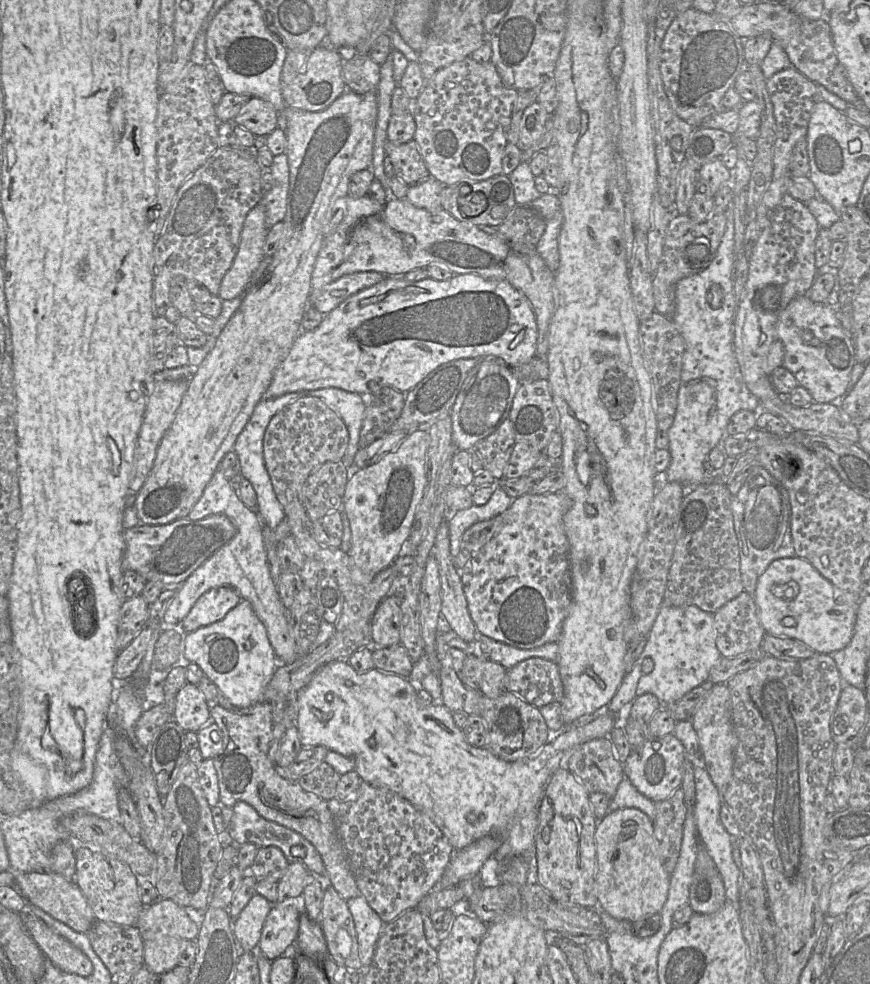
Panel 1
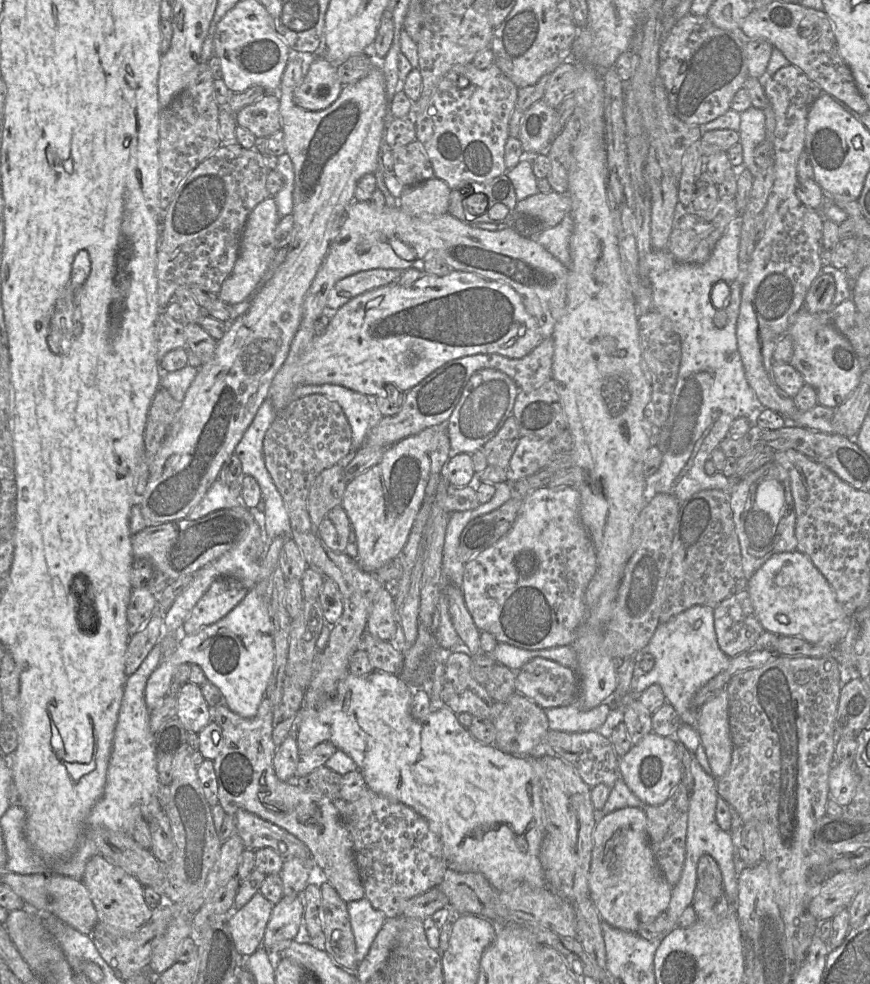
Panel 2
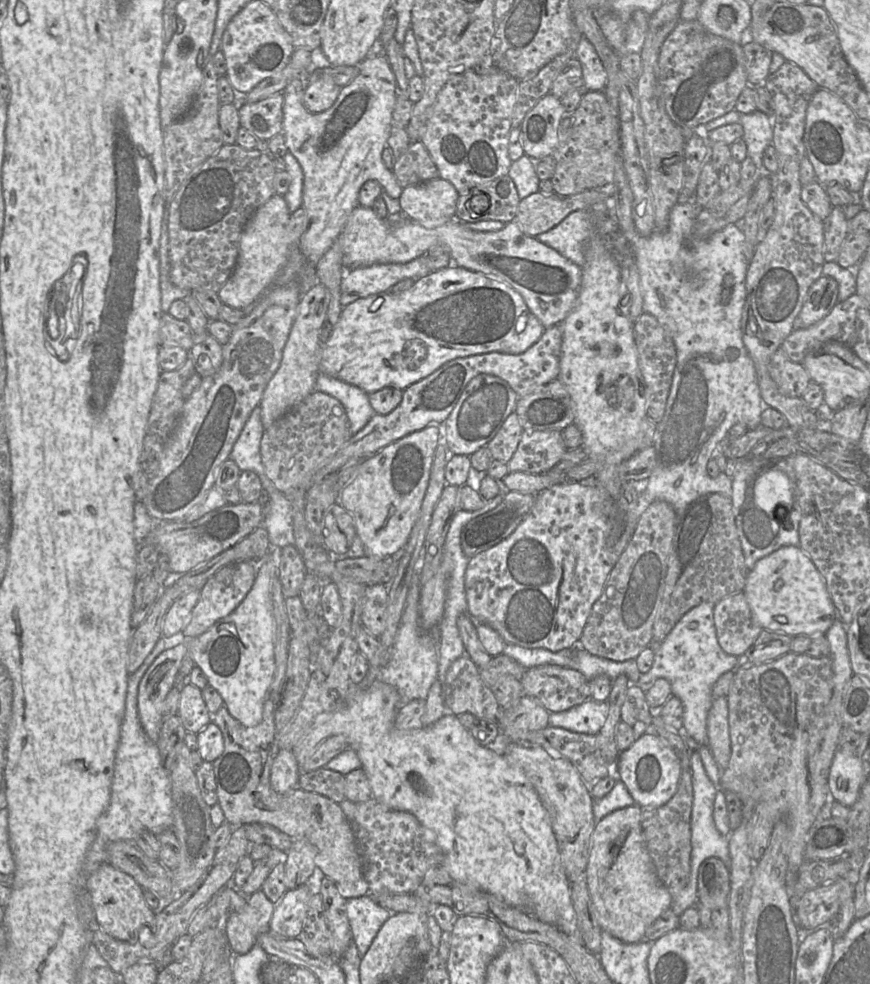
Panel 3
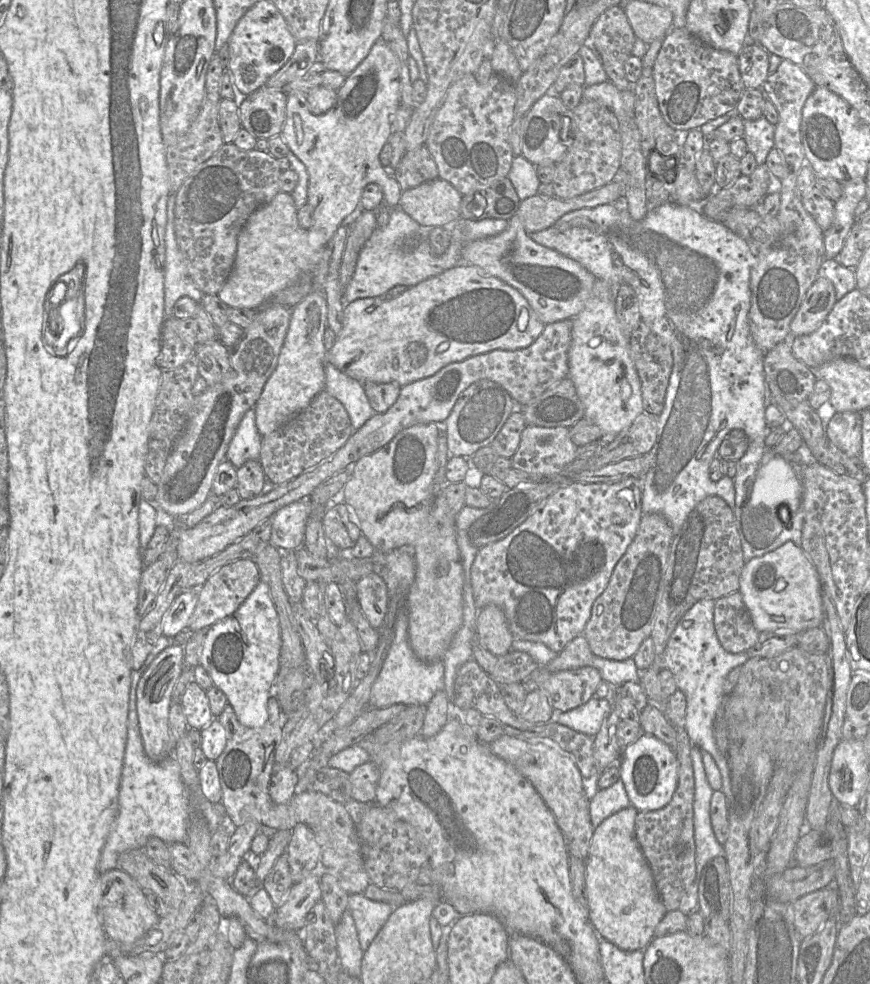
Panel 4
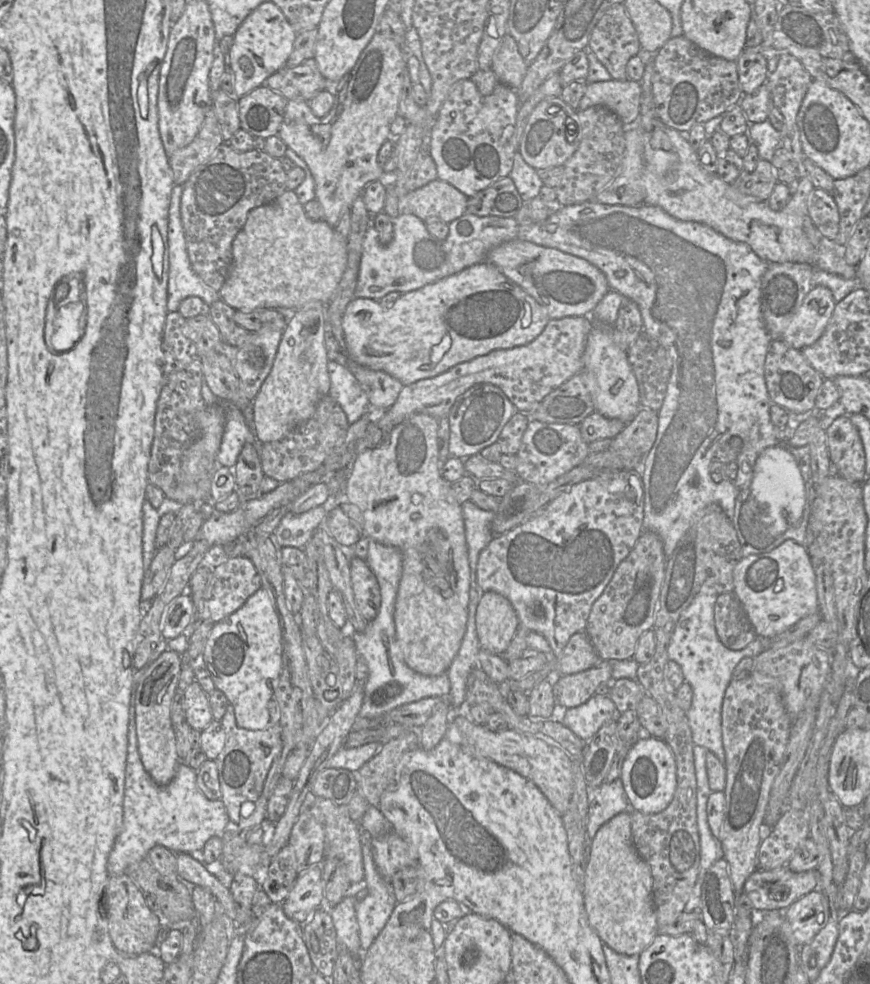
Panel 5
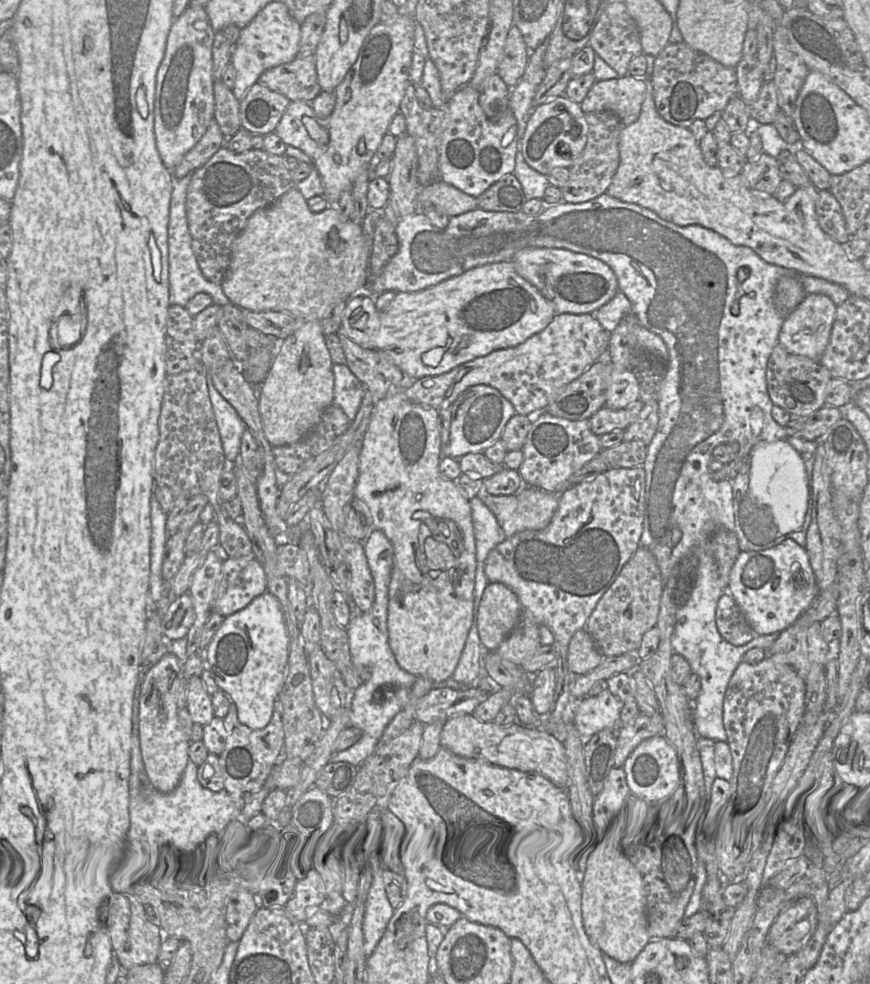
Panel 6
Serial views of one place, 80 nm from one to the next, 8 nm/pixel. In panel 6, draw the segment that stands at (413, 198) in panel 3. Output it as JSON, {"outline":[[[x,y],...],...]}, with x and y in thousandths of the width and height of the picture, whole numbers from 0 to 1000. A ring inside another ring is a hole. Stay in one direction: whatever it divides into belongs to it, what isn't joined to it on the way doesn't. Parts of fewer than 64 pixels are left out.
{"outline":[[[503,182],[485,190],[479,199],[482,213],[500,210],[516,221],[549,211],[548,202]]]}

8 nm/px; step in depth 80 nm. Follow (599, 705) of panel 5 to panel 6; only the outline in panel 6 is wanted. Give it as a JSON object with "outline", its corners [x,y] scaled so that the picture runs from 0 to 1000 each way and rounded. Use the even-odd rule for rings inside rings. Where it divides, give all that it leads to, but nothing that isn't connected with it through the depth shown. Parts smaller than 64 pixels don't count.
{"outline":[[[699,700],[686,707],[660,712],[659,736],[669,756],[694,741],[710,741],[716,716]]]}

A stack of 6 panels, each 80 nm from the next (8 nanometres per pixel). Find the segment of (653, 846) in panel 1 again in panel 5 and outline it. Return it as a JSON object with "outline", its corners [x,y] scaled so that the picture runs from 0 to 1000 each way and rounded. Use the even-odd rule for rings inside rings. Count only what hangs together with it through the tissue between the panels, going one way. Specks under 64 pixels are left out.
{"outline":[[[717,824],[692,838],[677,856],[671,886],[671,921],[680,944],[708,968],[738,968],[756,949],[746,879],[732,867],[725,850],[725,824]]]}

